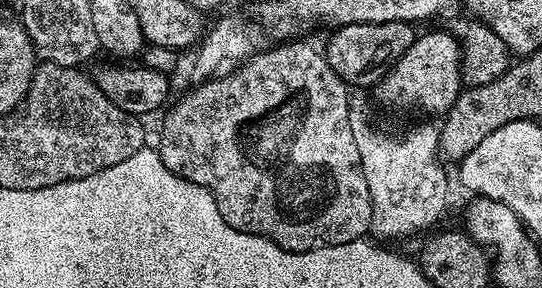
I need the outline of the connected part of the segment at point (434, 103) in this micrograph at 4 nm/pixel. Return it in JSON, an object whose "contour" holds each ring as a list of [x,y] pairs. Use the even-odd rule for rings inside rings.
{"contour":[[[448,29],[418,33],[411,48],[380,79],[381,98],[391,106],[422,106],[433,114],[445,116],[463,89],[461,81],[461,46]]]}

